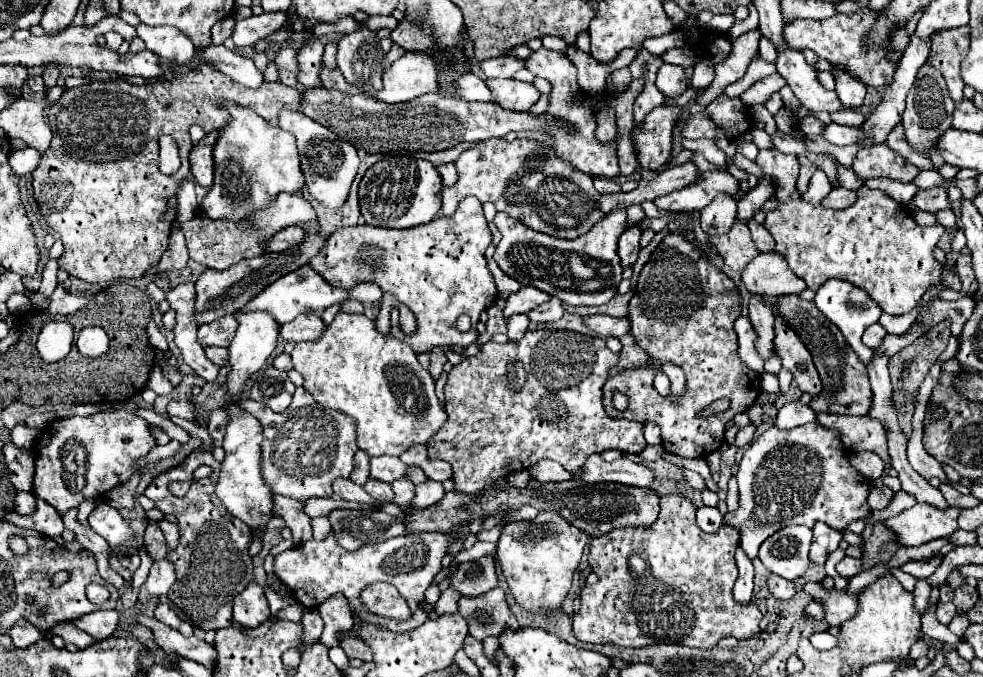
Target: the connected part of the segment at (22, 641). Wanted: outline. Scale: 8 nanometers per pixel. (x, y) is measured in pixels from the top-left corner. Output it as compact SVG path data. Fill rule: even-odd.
M18 620L14 624L14 628L8 632L12 638L12 644L18 648L28 648L30 644L34 644L36 640L40 640L44 634L40 630L36 630L30 622L26 620Z

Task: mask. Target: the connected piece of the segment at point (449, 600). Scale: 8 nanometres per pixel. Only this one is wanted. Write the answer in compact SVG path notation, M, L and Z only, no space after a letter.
M448 586L442 594L440 594L440 600L436 602L436 606L434 606L434 610L436 610L436 614L446 614L446 612L456 612L456 602L458 602L458 598L460 598L462 594L458 594L458 590L454 590L452 586Z

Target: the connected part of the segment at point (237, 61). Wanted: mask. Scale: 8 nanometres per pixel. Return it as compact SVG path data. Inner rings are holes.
M210 44L204 50L202 60L212 60L218 70L228 74L234 82L240 82L240 84L244 84L248 88L258 88L264 82L262 72L254 66L254 62L250 58L238 56L238 54L230 52L222 44Z

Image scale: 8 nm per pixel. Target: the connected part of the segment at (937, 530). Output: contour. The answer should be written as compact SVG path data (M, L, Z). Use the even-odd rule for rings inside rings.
M916 503L910 510L888 518L888 526L898 534L902 546L920 546L936 538L950 536L958 530L958 514L962 508L934 508Z

